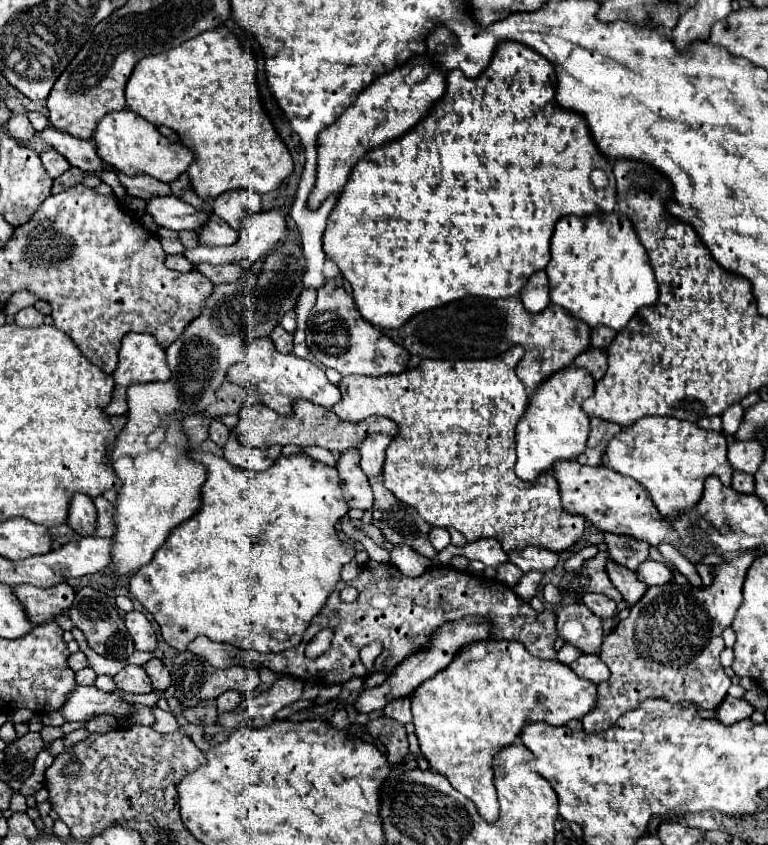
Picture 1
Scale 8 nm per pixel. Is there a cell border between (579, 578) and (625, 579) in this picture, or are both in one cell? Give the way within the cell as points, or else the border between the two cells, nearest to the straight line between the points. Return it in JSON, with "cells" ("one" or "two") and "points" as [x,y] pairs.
{"cells":"two","points":[[609,560],[606,563],[608,577],[614,584],[614,587],[622,594],[623,600]]}

